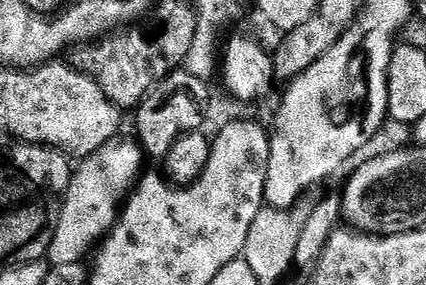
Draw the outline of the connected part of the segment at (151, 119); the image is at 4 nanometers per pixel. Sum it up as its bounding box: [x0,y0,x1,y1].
[136,72,207,160]

